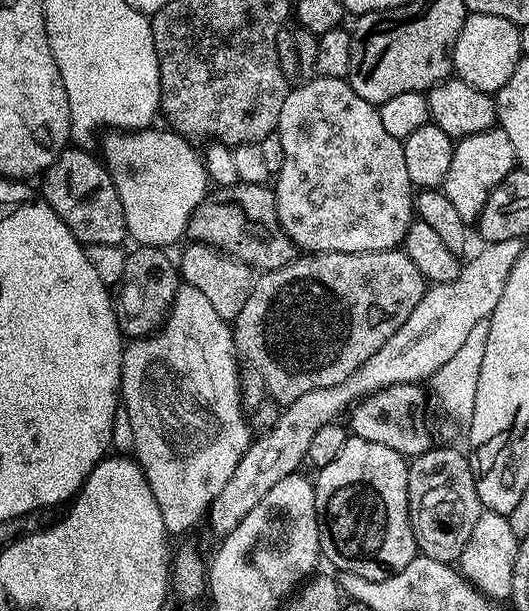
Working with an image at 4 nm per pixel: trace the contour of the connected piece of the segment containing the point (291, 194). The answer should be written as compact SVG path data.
M317 75L304 85L289 88L286 99L282 103L278 132L282 139L282 151L286 151L282 171L275 174L274 177L278 219L282 223L286 235L290 235L290 239L294 239L297 250L307 251L309 254L361 253L362 251L394 249L403 244L406 231L414 220L414 186L407 174L404 144L383 129L380 110L377 106L362 99L362 95L358 95L358 91L349 87L345 78Z

